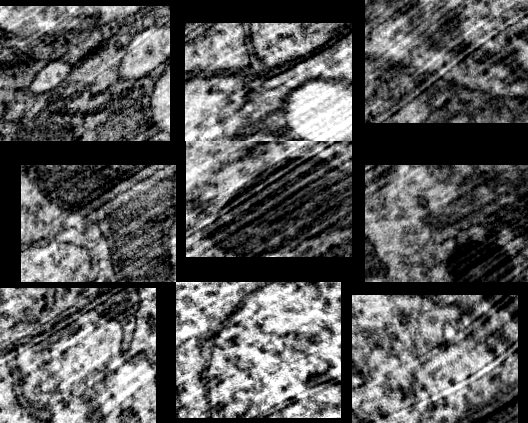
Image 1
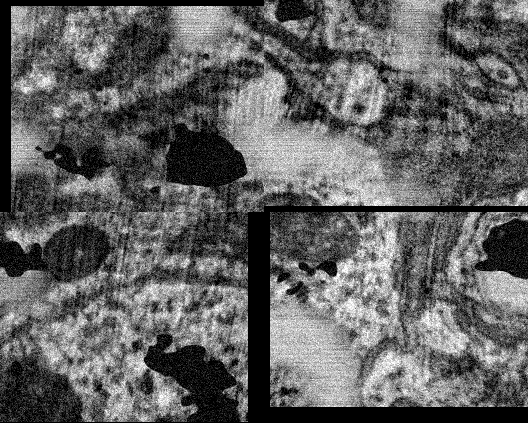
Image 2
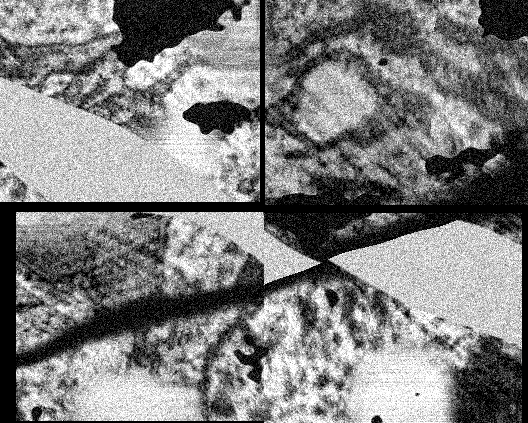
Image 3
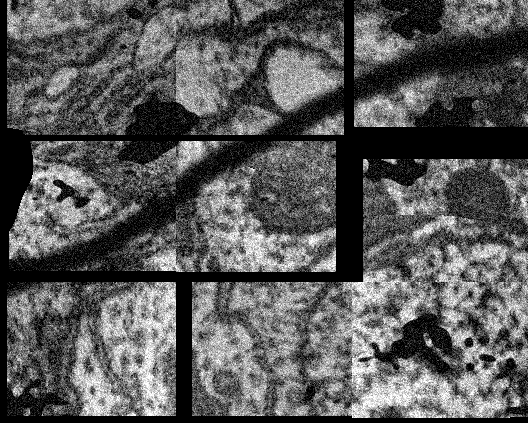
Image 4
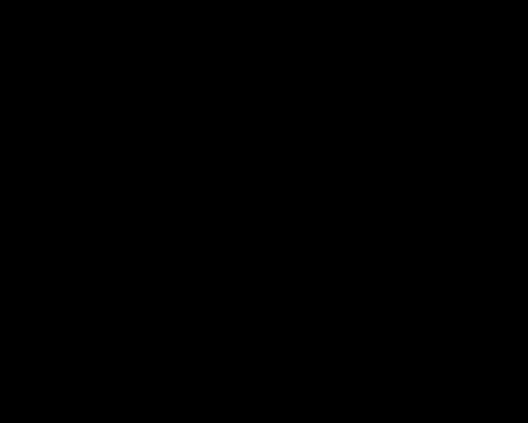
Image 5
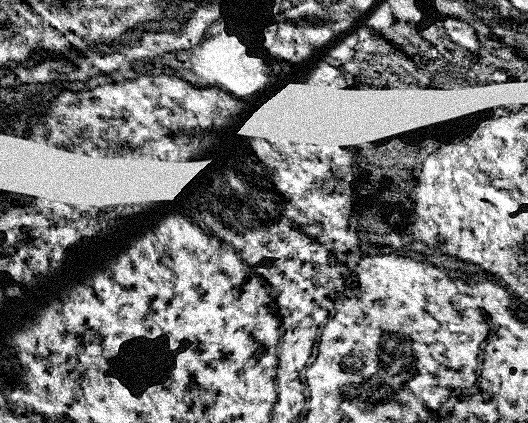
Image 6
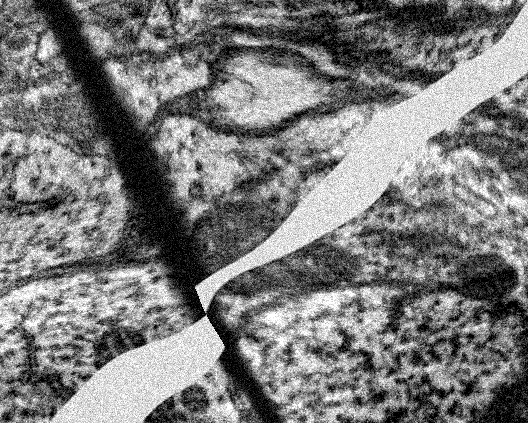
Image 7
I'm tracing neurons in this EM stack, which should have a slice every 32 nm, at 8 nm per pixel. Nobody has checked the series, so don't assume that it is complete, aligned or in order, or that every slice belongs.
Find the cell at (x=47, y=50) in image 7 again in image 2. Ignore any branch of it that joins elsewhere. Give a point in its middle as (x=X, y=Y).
(x=495, y=68)

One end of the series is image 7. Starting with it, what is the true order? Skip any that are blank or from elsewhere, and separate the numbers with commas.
7, 6, 3, 4, 1, 2

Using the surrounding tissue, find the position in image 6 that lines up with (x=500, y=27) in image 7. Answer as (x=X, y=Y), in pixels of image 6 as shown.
(x=10, y=9)

